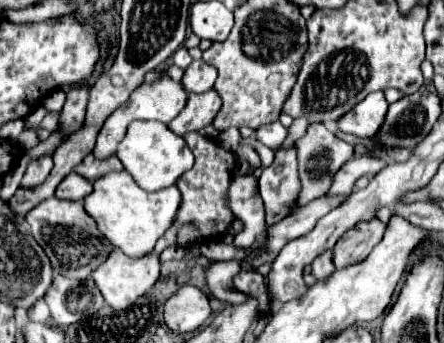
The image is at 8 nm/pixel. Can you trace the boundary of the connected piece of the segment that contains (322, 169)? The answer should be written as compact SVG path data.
M324 123L308 125L306 135L300 137L294 143L294 147L296 147L296 153L298 153L298 173L300 173L300 185L302 185L300 195L296 199L296 205L302 207L302 205L306 205L306 203L310 203L310 201L314 201L314 199L318 199L318 197L328 193L330 183L334 179L334 173L338 169L342 169L342 165L346 161L352 159L354 151L352 151L352 147L348 143L336 139L336 135Z

